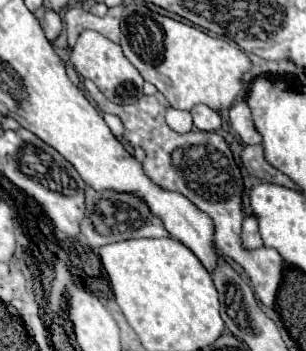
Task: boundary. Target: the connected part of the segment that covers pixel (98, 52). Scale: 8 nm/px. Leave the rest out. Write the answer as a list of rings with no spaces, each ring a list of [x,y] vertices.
[[[83,31],[71,51],[71,63],[83,79],[91,79],[113,103],[135,103],[143,97],[143,77],[123,55],[121,45],[109,41],[97,31]]]

